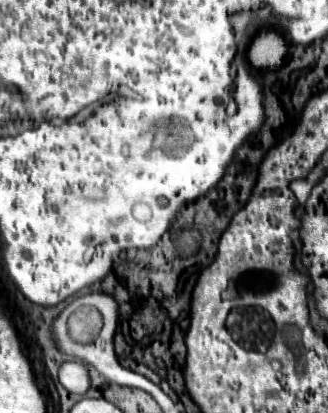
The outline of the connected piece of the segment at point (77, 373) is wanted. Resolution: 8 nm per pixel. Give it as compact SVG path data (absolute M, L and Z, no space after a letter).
M64 361L60 365L60 383L64 385L64 389L68 389L70 393L78 393L84 395L90 389L90 377L88 377L88 369L78 363L78 361Z

